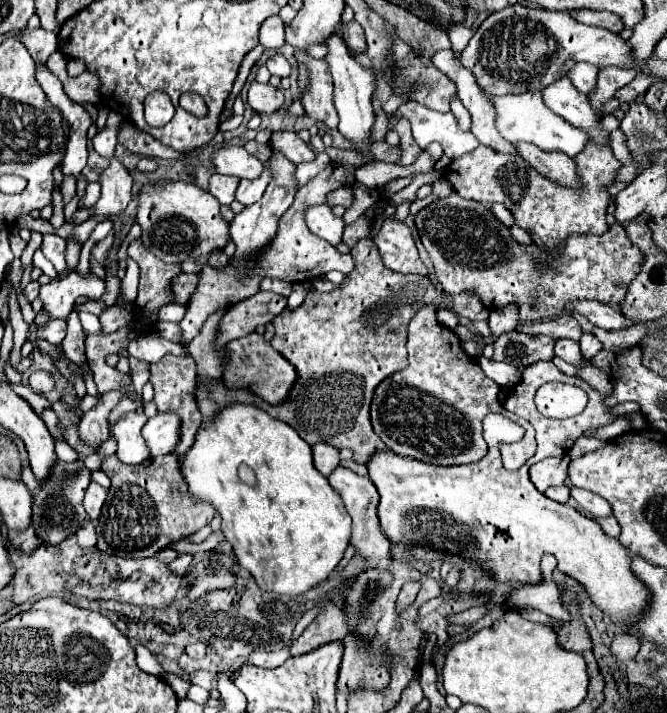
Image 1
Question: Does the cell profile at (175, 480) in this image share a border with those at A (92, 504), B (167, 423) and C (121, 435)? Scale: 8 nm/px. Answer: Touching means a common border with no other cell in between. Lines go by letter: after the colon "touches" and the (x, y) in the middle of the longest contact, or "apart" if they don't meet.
A: touches (103, 504)
B: touches (160, 455)
C: touches (130, 464)

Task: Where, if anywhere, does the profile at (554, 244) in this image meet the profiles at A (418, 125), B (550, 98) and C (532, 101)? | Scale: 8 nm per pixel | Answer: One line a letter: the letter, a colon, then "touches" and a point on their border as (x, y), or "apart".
A: touches (465, 154)
B: touches (597, 140)
C: touches (582, 150)

